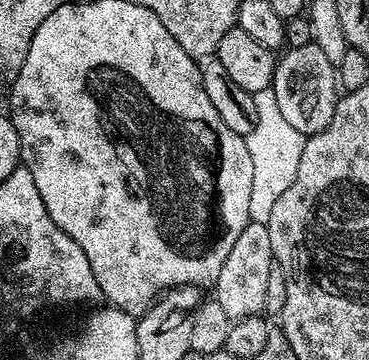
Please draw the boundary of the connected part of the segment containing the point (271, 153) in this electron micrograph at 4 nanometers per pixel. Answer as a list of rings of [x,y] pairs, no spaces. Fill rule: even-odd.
[[[270,87],[261,89],[255,96],[257,105],[257,121],[253,125],[253,133],[245,136],[249,158],[253,160],[253,194],[249,196],[249,217],[252,223],[269,221],[269,213],[273,204],[279,200],[281,193],[293,185],[293,177],[297,177],[297,164],[301,162],[301,149],[304,135],[297,133],[277,105],[277,97]]]

